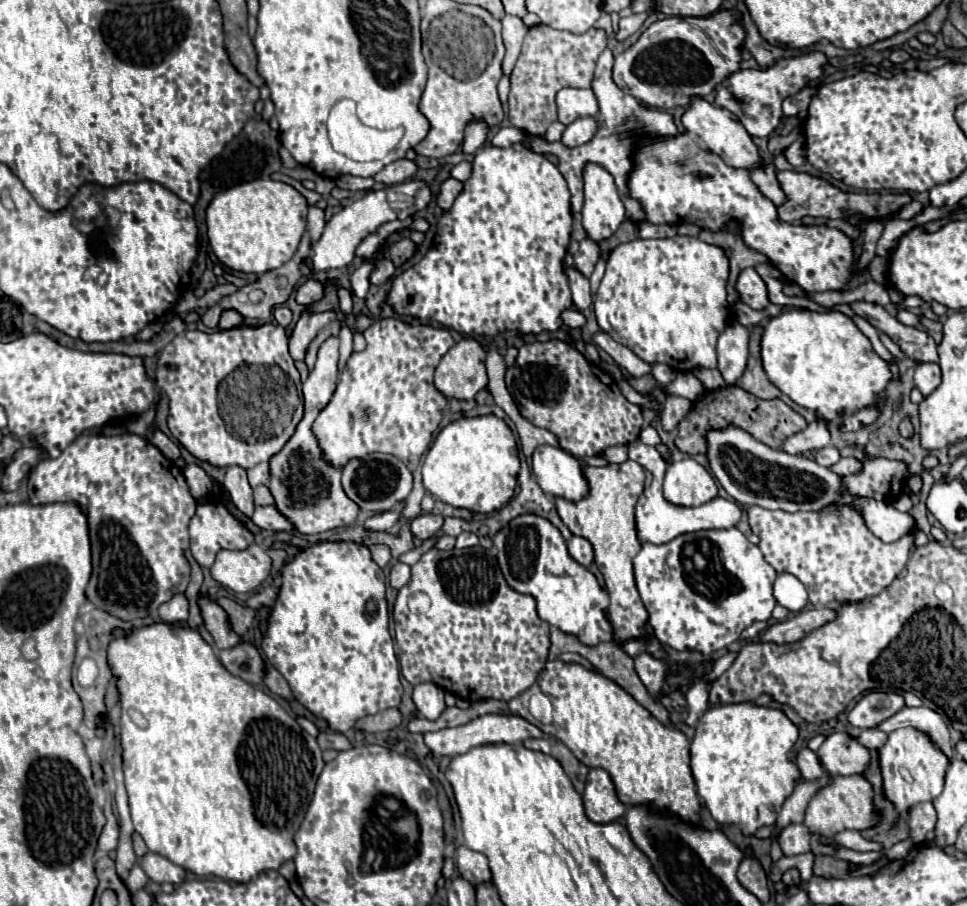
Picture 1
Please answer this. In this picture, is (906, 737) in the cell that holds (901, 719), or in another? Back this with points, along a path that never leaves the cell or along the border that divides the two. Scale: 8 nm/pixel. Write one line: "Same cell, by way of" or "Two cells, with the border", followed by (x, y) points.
Two cells, with the border (888, 733), (906, 727), (916, 728), (919, 732), (927, 734), (931, 742), (950, 759)

